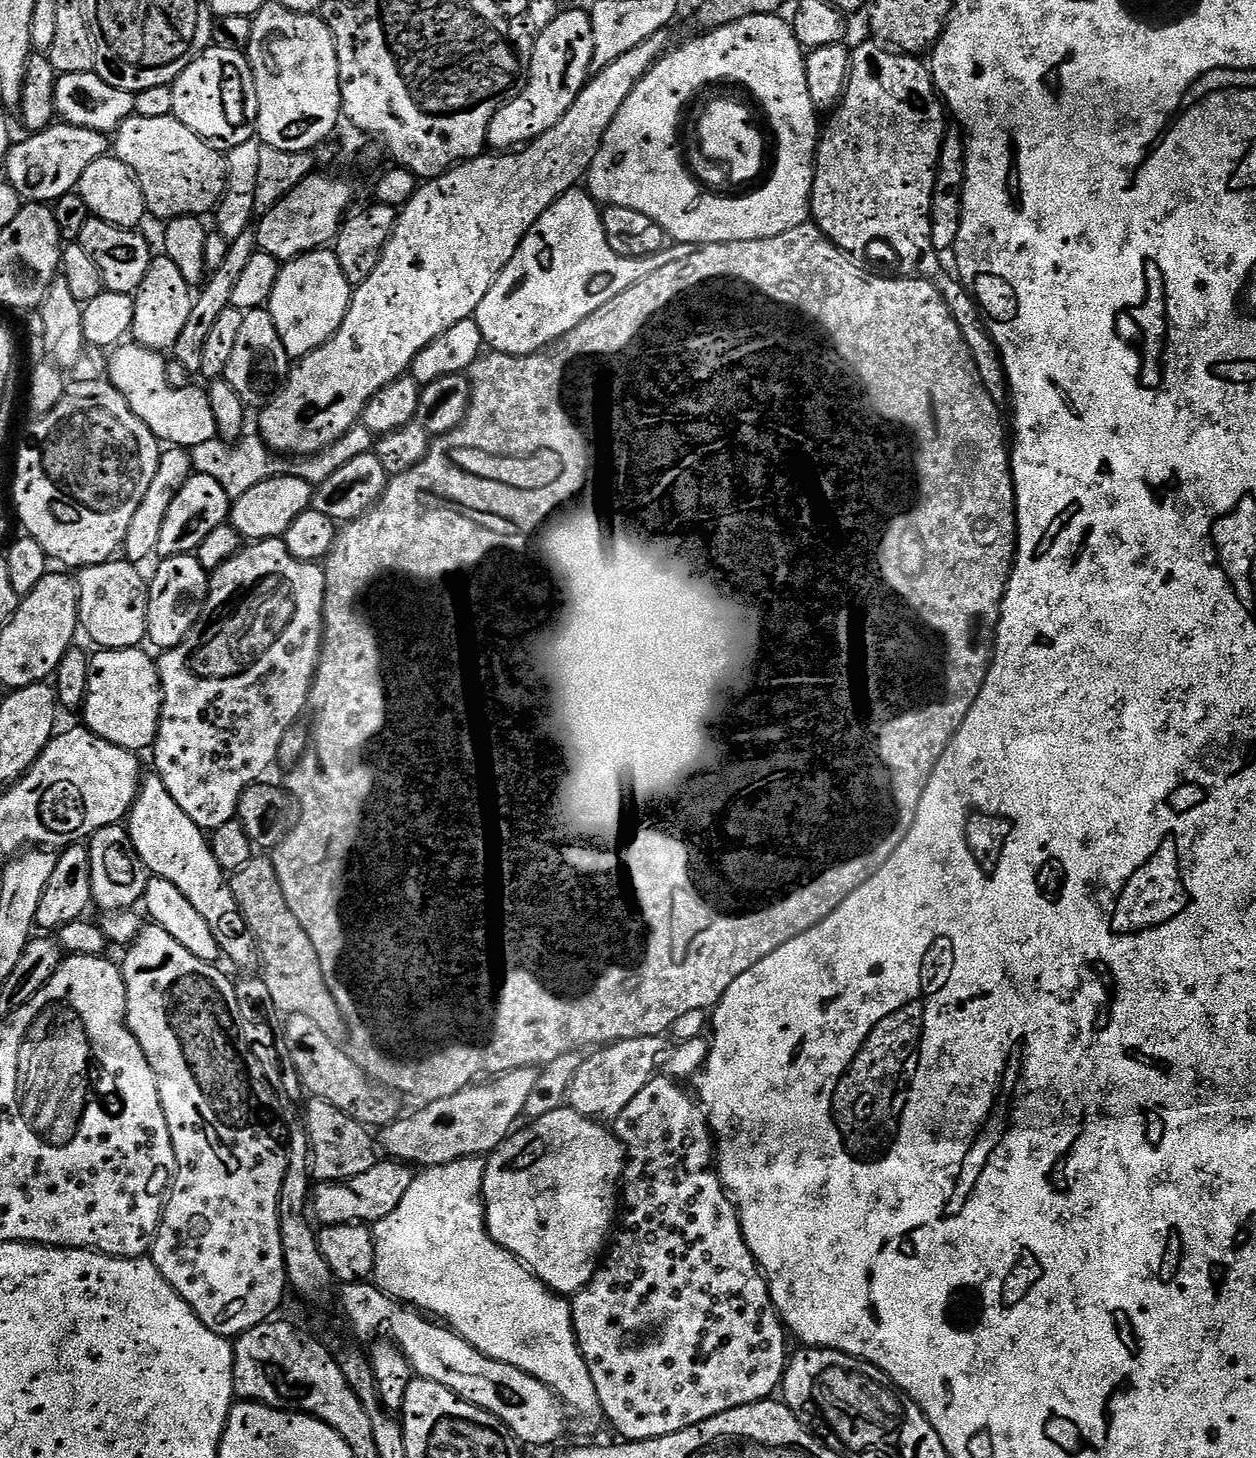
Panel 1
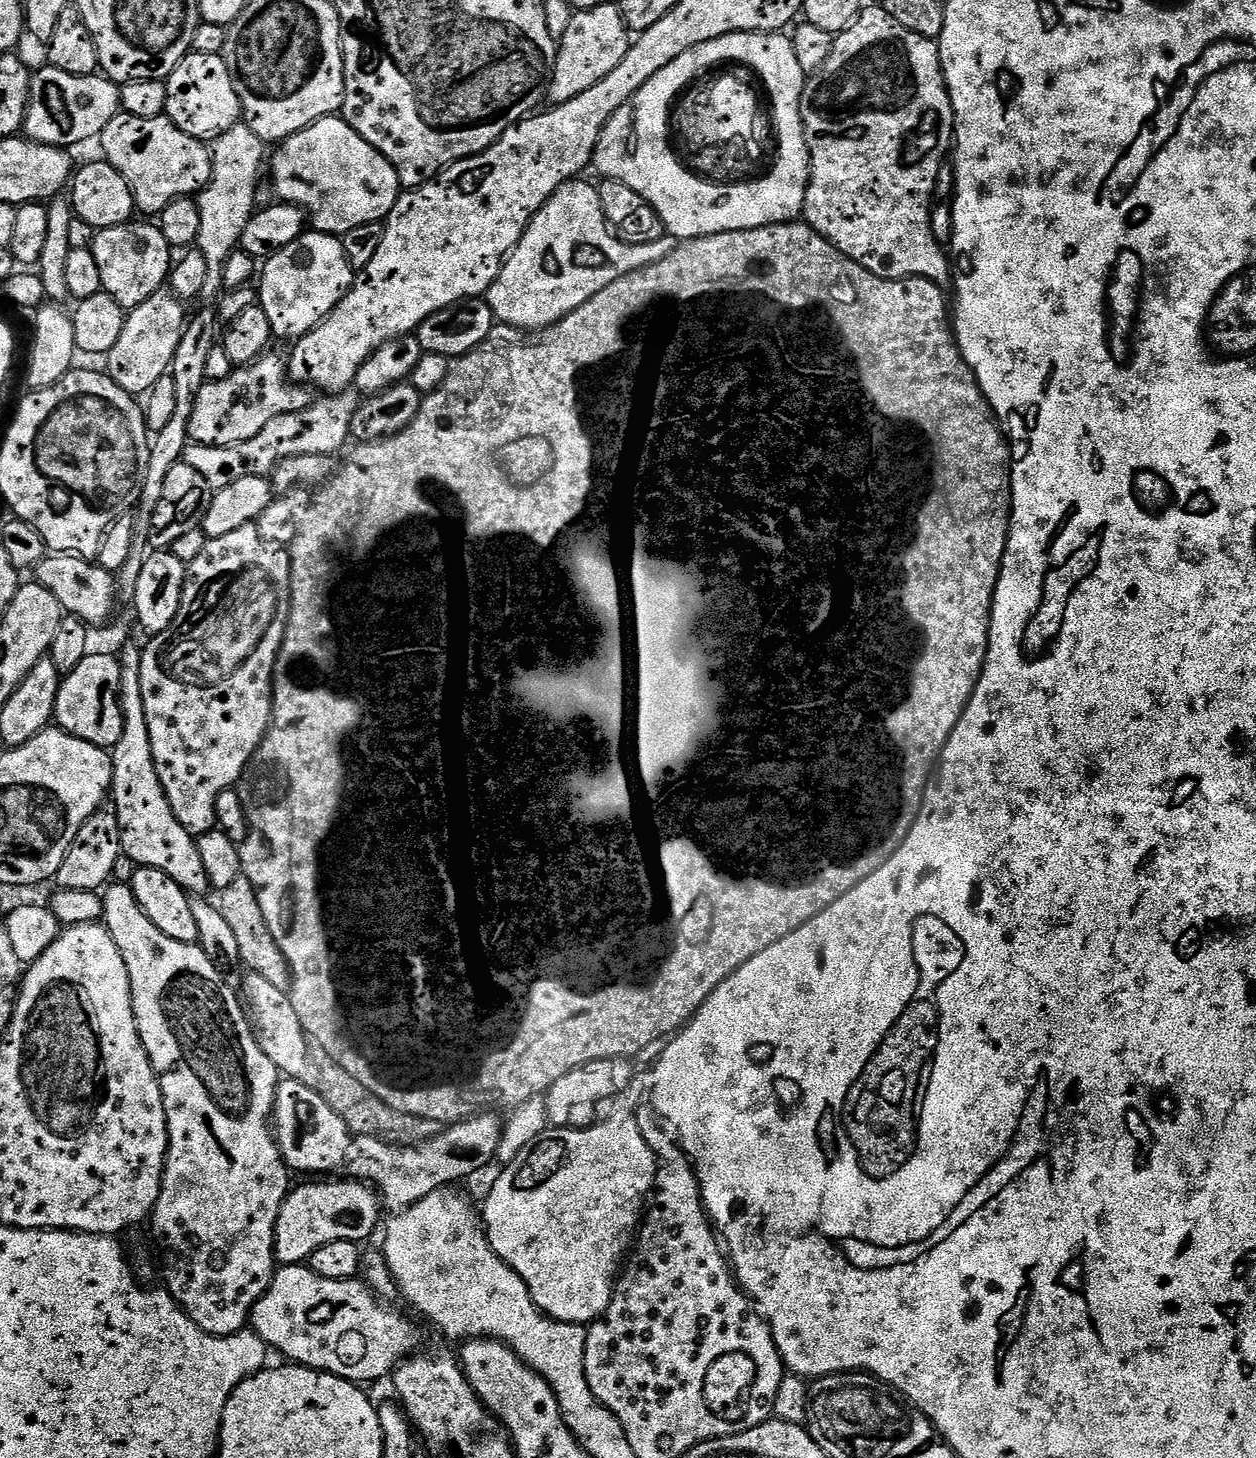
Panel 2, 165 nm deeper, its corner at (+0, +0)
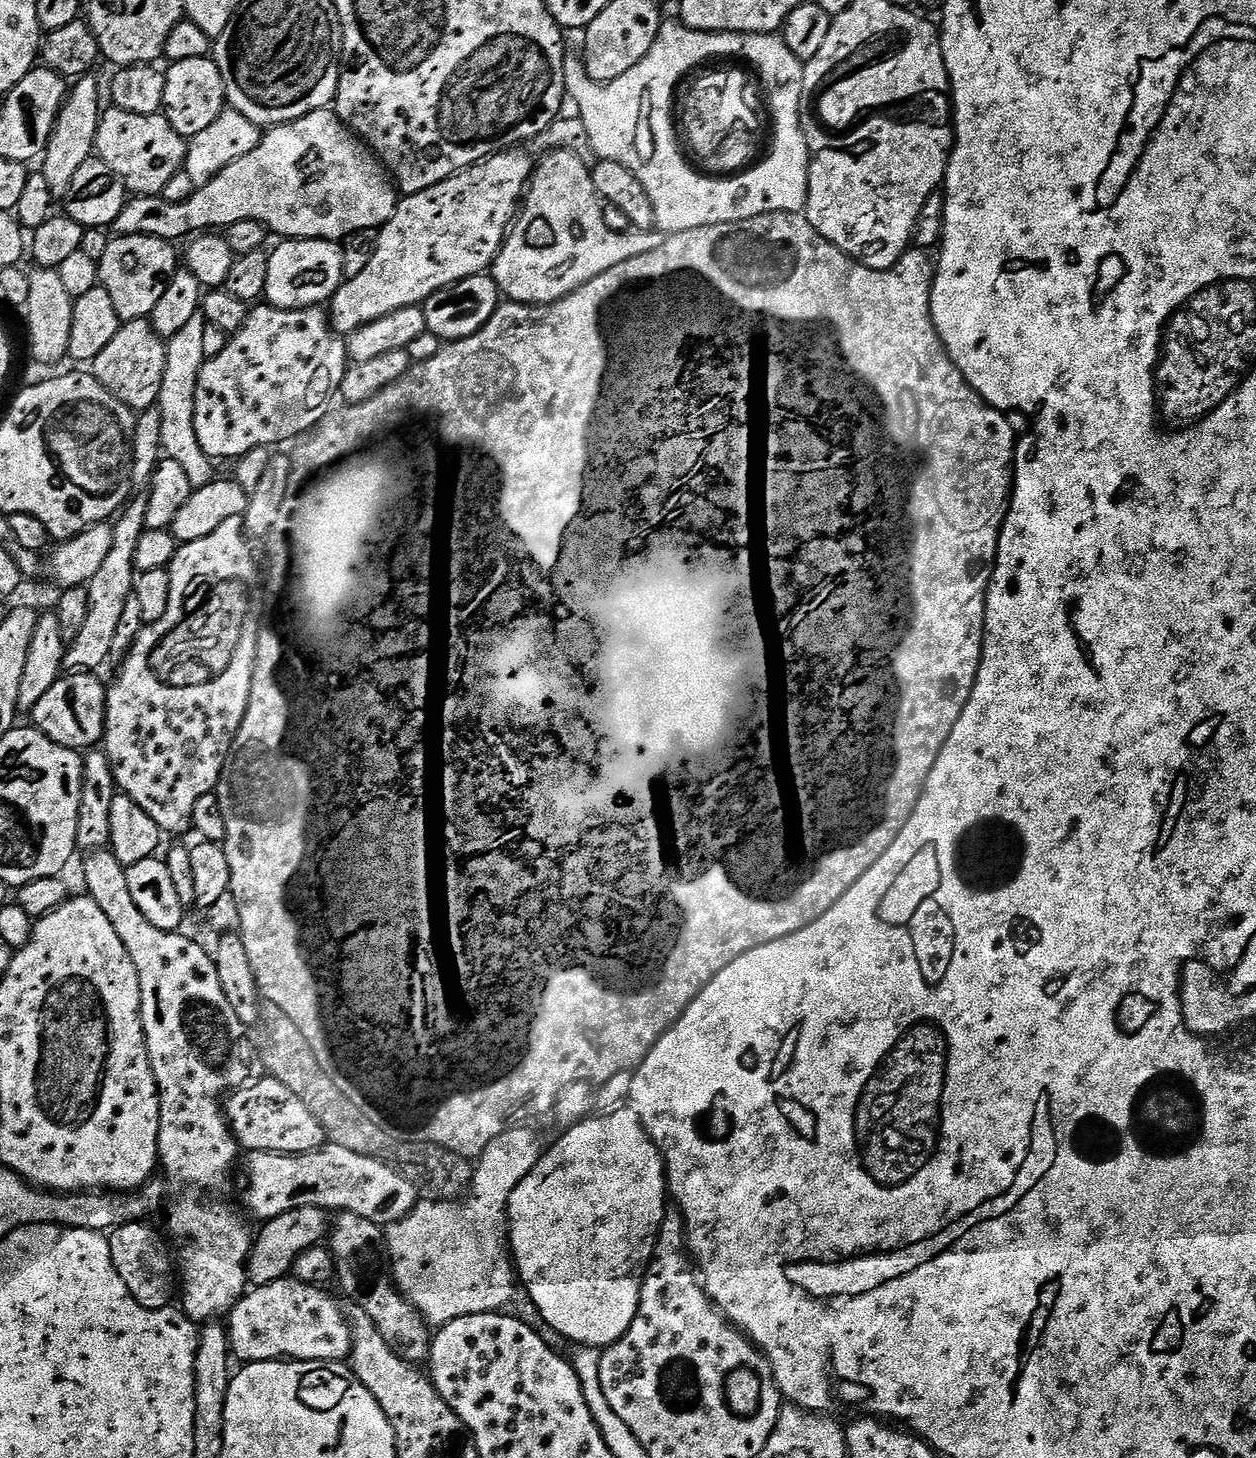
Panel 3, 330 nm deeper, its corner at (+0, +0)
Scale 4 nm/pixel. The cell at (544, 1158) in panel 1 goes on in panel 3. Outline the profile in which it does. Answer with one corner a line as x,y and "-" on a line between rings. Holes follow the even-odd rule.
621,1106
614,1112
607,1114
592,1114
573,1125
563,1133
564,1137
541,1155
540,1161
518,1182
514,1194
510,1194
508,1203
508,1242
514,1267
518,1273
519,1283
528,1291
534,1307
540,1311
540,1316
560,1336
573,1340
573,1345
585,1348
606,1349
614,1342
618,1342
630,1330
630,1322
634,1322
634,1314
638,1314
638,1302
642,1294
642,1282
648,1272
648,1263
656,1249
656,1239
666,1215
664,1196
669,1195
666,1183
666,1169
664,1158
660,1155
660,1148
650,1138
650,1134
642,1126
638,1114
631,1107

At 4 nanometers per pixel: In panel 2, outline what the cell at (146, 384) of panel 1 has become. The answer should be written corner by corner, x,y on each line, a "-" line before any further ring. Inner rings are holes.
265,354
259,360
237,367
224,380
205,383
195,393
192,402
192,417
188,423
188,439
194,444
207,447
228,447
254,438
265,425
278,415
305,411
313,403
313,397
299,392
290,383
285,371
286,364
273,354
-
289,384
289,385
288,385

